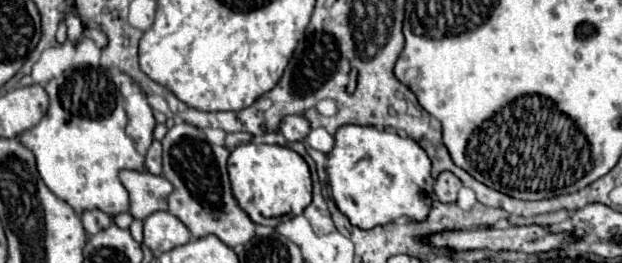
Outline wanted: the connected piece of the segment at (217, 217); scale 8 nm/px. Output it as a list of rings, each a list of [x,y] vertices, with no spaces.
[[[176,123],[168,129],[162,139],[162,173],[174,185],[174,193],[168,197],[170,213],[178,217],[194,239],[216,235],[224,245],[236,247],[246,245],[254,237],[252,219],[238,207],[230,179],[226,171],[226,161],[230,151],[220,145],[208,143],[204,133],[190,123]]]

